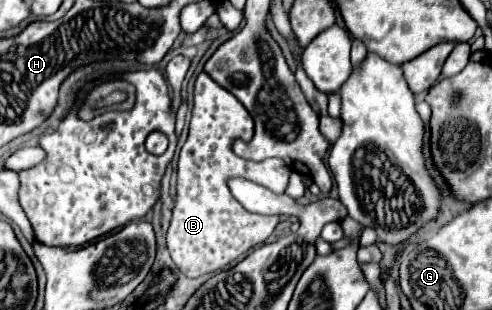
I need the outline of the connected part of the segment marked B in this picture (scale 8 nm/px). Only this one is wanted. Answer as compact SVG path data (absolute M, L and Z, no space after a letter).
M200 72L194 84L190 132L178 160L178 194L168 228L170 256L186 274L178 282L180 288L186 288L186 284L199 288L215 273L234 267L248 256L250 248L264 244L280 222L280 216L260 216L248 212L240 202L236 202L228 188L230 178L246 178L278 194L282 194L288 186L290 168L284 160L250 162L232 152L232 138L249 142L253 135L254 122L244 104L240 104L240 100L228 90L220 88L220 84L216 84L206 72Z

